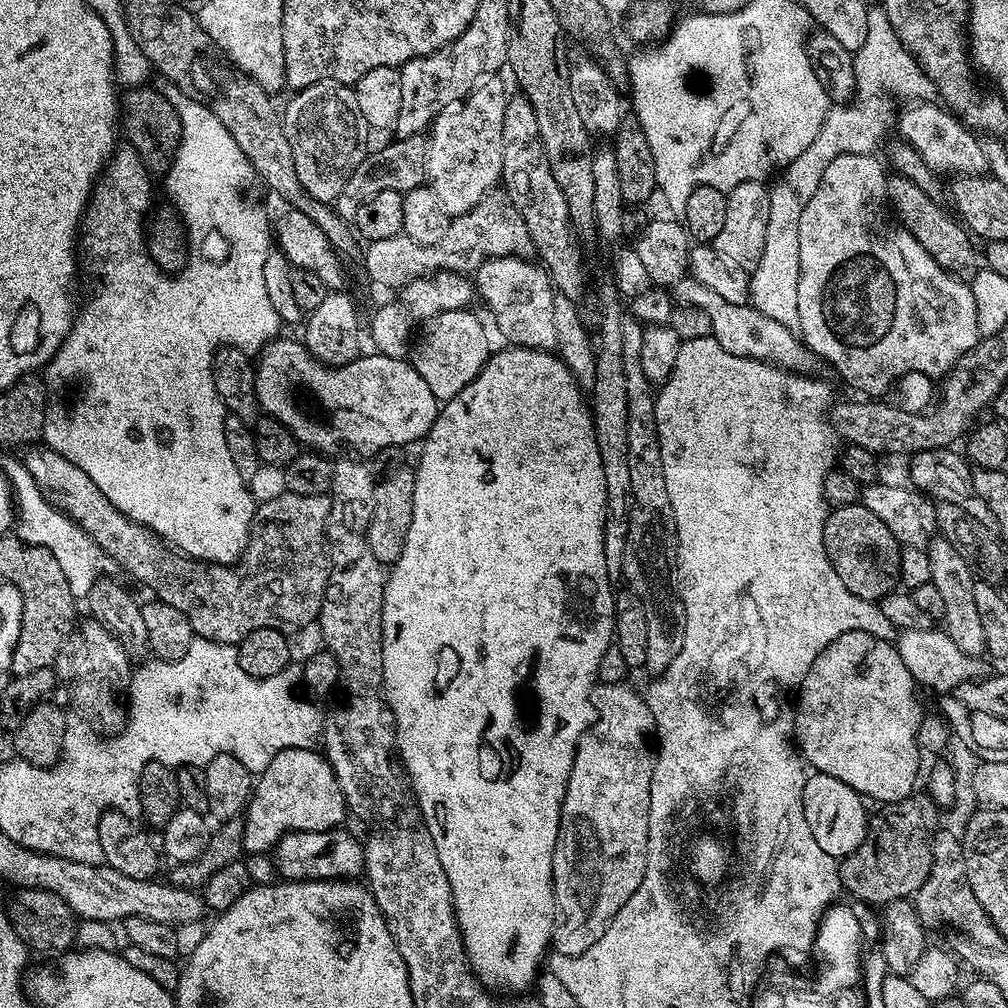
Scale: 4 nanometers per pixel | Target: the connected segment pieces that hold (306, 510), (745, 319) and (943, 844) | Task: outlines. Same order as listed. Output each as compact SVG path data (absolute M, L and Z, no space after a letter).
M32 446L25 452L28 453L22 456L22 463L34 476L34 481L49 503L81 527L119 567L121 564L138 583L145 584L155 599L174 606L174 610L182 610L199 639L211 640L214 644L239 645L240 640L250 634L250 630L304 628L311 620L313 623L319 617L324 591L328 585L326 529L332 505L328 496L307 496L284 490L281 491L281 496L270 497L256 509L252 527L248 529L248 544L239 560L233 565L209 564L207 560L193 560L191 556L181 554L155 532L151 532L145 524L122 514L112 505L110 498L106 498L106 494L102 494L102 490L94 486L84 470L71 464L53 448Z
M687 278L680 284L679 299L685 304L692 304L698 310L706 310L710 314L712 339L720 343L720 348L735 356L745 356L751 360L762 360L777 368L789 370L808 370L814 361L808 345L793 329L787 328L782 322L774 322L766 314L753 308L751 303L734 305L707 286L699 284L692 278Z
M940 830L932 841L932 865L926 882L916 891L914 903L916 912L925 925L949 924L960 932L965 932L976 946L992 950L1001 943L1002 937L992 925L992 919L982 910L978 898L974 898L974 890L970 890L970 882L964 869L964 849L961 841L956 840L951 831Z

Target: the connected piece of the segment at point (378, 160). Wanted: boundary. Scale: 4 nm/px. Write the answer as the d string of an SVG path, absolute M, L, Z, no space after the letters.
M423 135L402 136L393 141L393 144L378 149L376 153L373 151L365 155L364 160L358 162L358 170L354 170L350 178L346 178L346 186L342 186L342 190L336 195L334 201L334 209L338 215L347 218L355 217L358 206L374 198L374 194L382 194L382 190L406 193L425 183L428 148L425 137Z

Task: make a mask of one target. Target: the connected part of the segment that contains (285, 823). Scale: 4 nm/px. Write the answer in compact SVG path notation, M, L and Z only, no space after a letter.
M291 748L274 754L270 766L255 777L248 807L243 813L244 852L271 853L288 832L321 832L341 827L346 805L338 778L319 751Z

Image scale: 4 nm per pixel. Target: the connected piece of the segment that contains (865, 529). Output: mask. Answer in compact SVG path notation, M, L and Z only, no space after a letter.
M863 502L832 508L824 519L824 535L828 538L844 536L844 548L829 547L828 557L832 560L834 570L838 570L838 578L846 582L846 590L850 590L850 594L878 602L887 592L893 591L898 576L893 569L892 572L888 569L889 541L885 538L890 537L890 529L882 523L878 514L871 512Z

